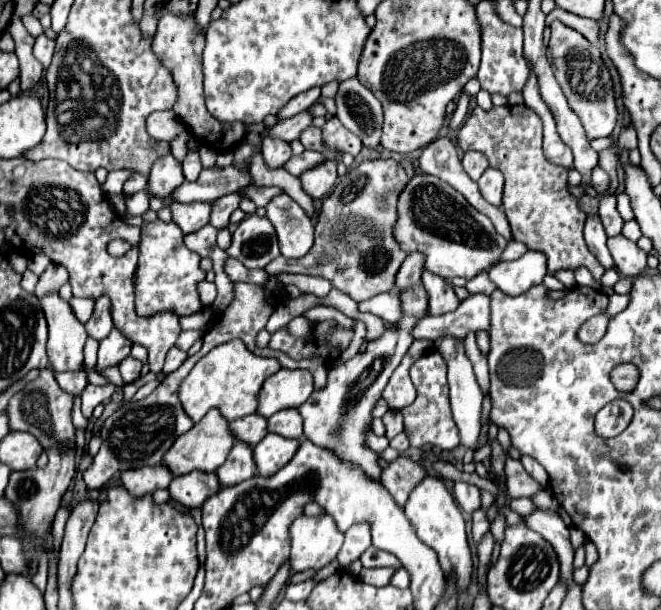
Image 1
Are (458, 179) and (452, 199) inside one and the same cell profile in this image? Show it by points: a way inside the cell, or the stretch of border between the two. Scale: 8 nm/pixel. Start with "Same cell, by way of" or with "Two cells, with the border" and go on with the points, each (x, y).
Two cells, with the border (423, 173), (437, 176), (440, 180), (448, 182), (452, 188), (461, 192), (464, 198), (478, 212), (485, 214), (492, 221), (496, 232)

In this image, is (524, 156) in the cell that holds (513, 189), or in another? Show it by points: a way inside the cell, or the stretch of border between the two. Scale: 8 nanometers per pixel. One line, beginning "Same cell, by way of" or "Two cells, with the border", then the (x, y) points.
Same cell, by way of (510, 185)

